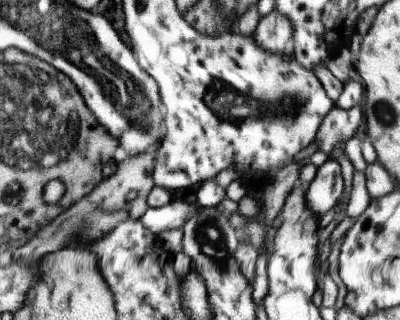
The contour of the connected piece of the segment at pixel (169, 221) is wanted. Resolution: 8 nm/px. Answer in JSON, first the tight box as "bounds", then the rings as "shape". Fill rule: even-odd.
{"bounds":[139,200,201,234],"shape":[[[171,200],[165,206],[159,206],[159,208],[147,207],[143,215],[139,217],[139,221],[151,233],[157,234],[161,229],[183,227],[185,219],[201,208],[201,205],[195,206],[194,203],[187,203],[183,200]]]}

